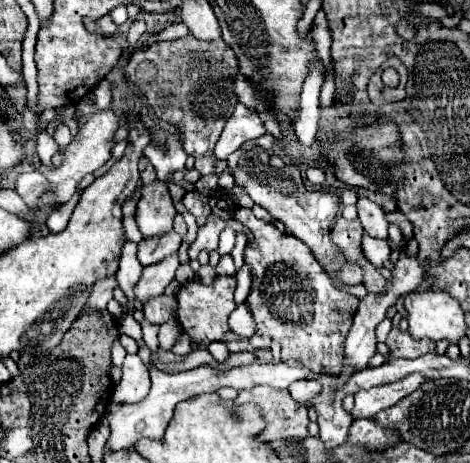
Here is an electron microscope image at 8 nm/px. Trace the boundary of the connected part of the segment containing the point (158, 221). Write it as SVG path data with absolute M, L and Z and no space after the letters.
M151 182L141 186L141 200L137 204L137 226L143 238L167 234L173 228L177 210L171 202L165 182Z

